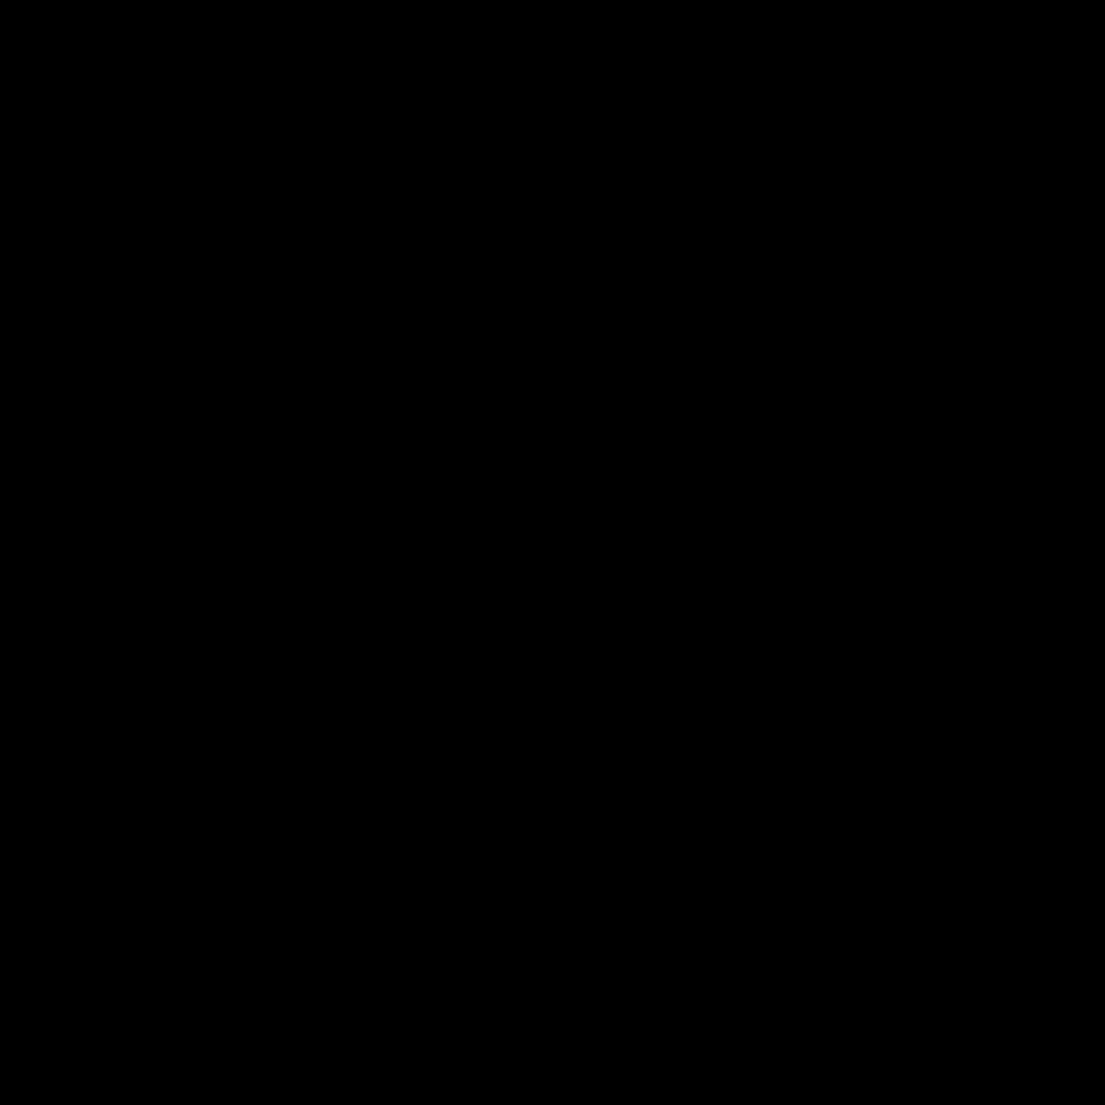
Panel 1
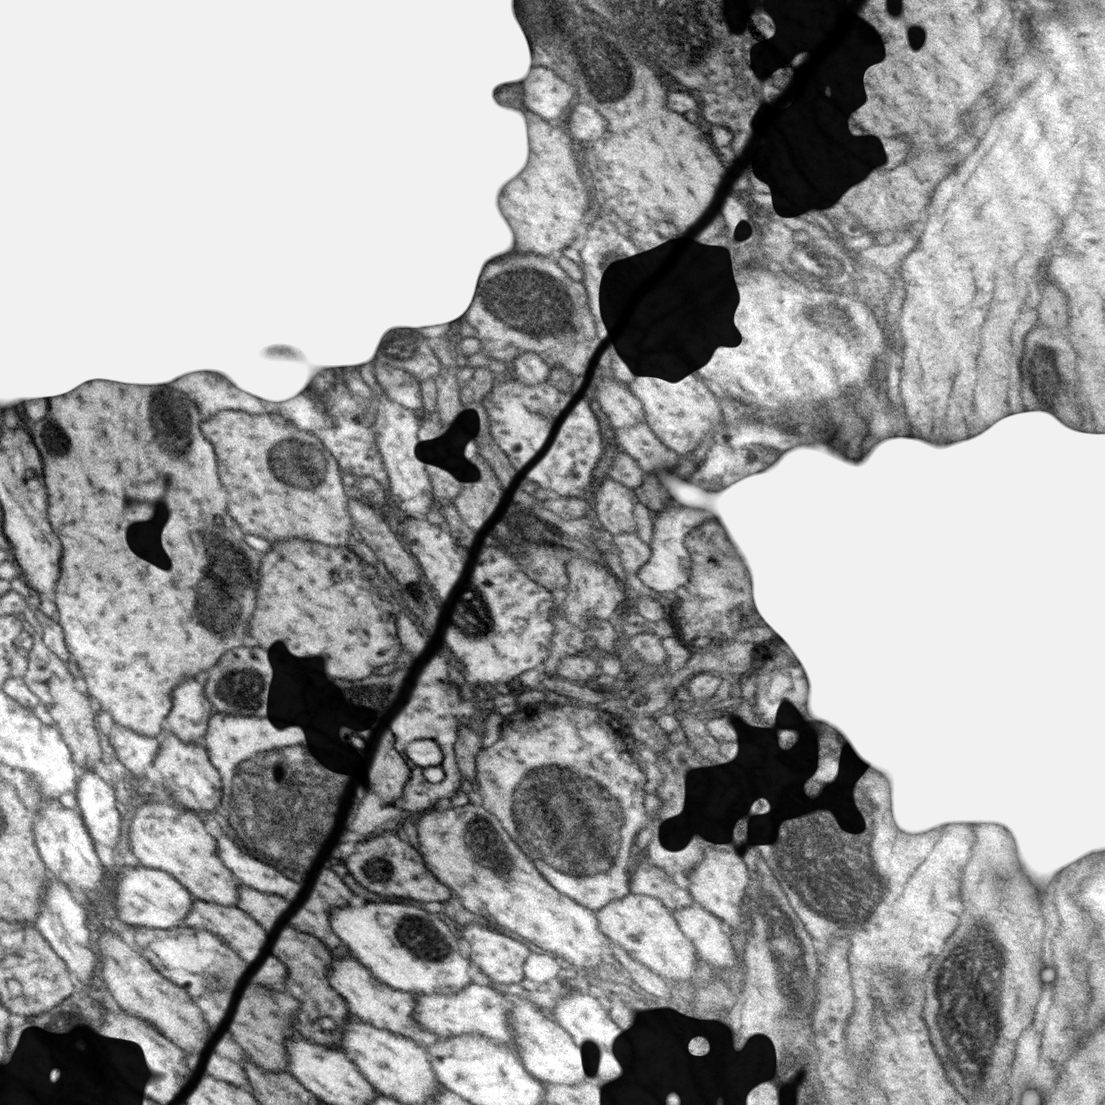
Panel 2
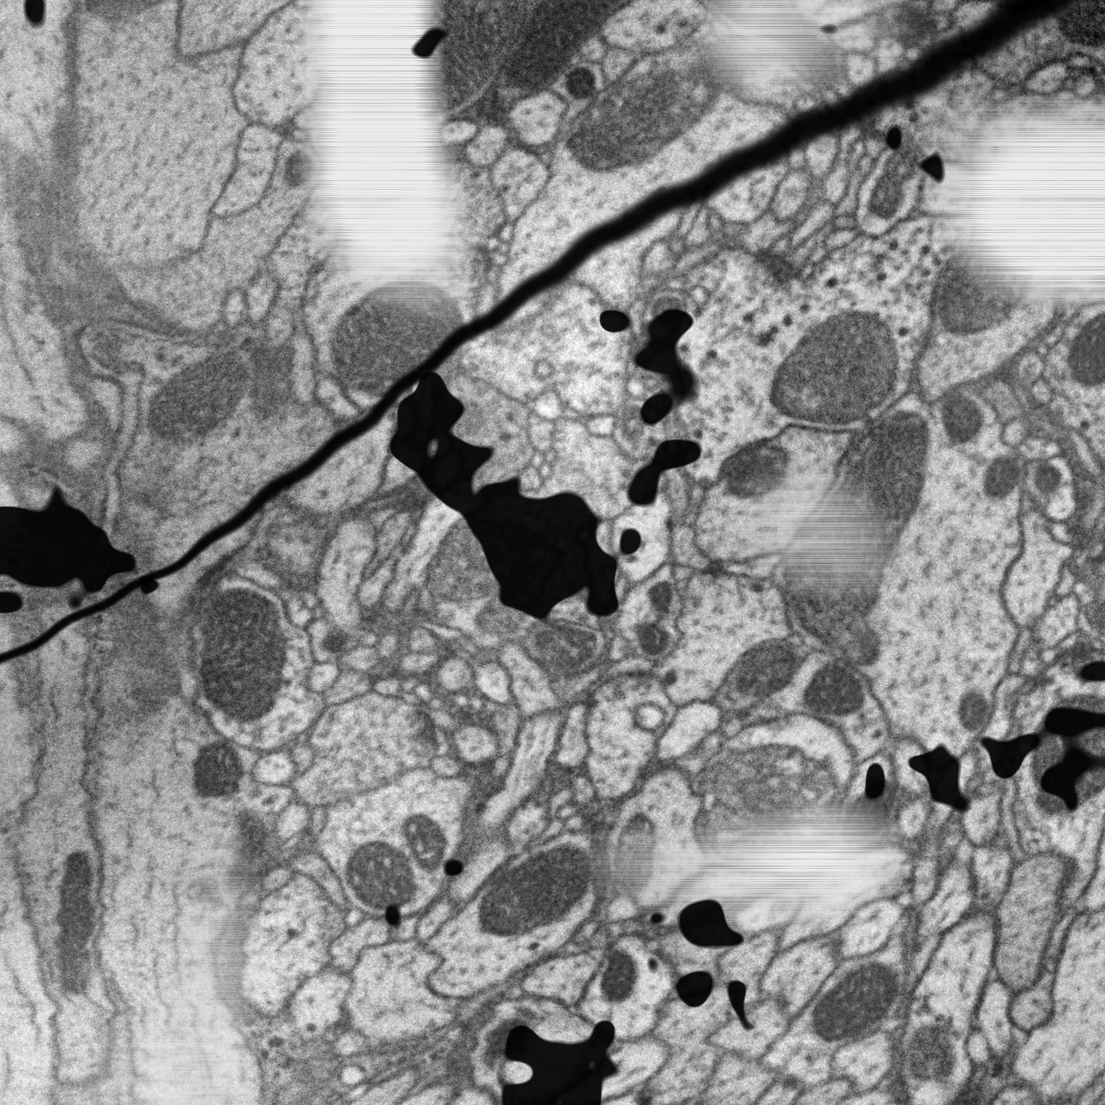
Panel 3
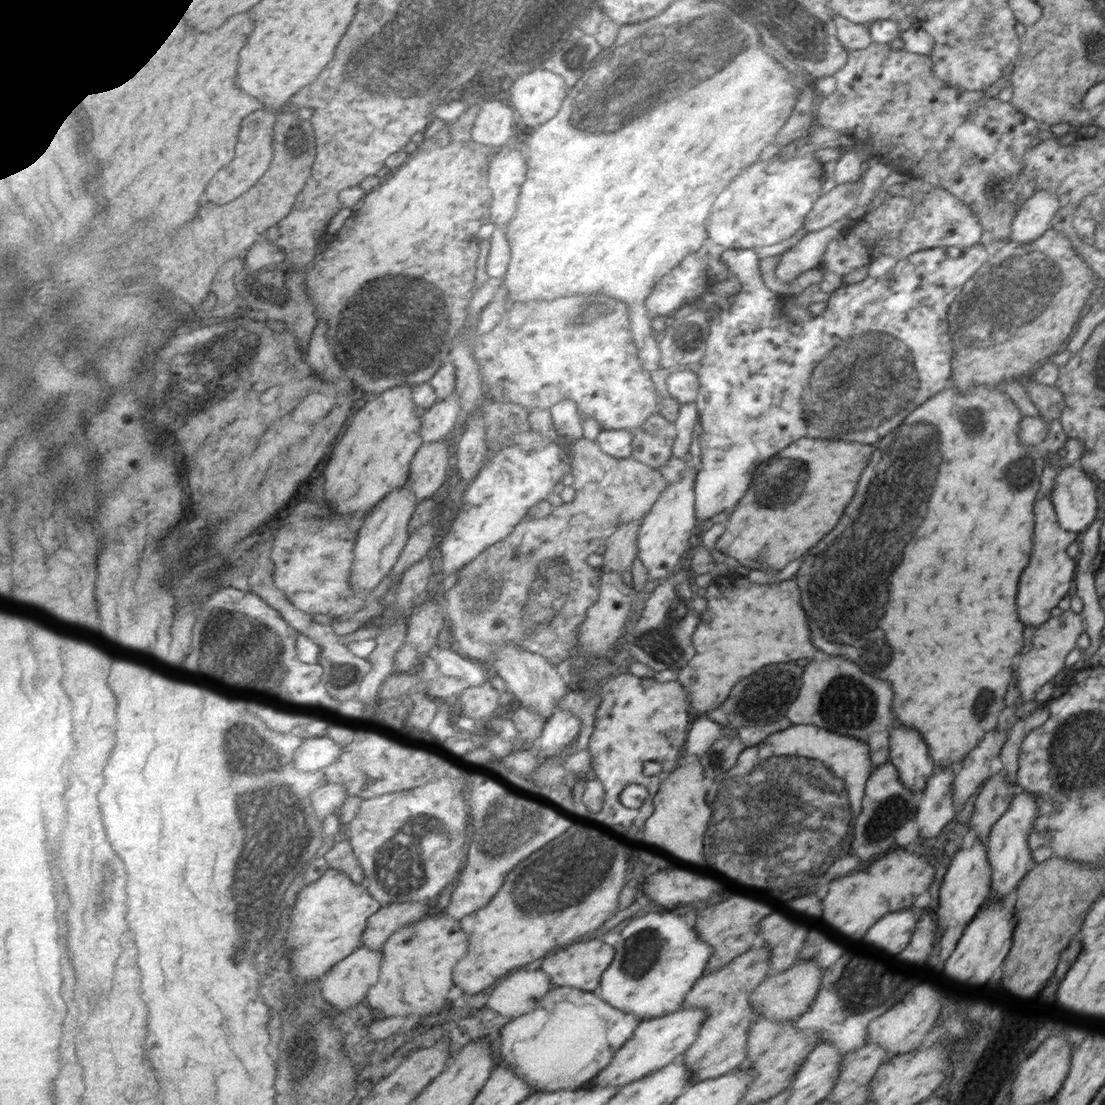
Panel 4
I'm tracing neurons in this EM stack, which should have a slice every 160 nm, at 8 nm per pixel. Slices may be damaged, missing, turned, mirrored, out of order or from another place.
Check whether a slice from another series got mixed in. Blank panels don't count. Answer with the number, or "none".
none

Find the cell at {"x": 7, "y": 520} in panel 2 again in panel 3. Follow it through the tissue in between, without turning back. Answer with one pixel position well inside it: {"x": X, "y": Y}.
{"x": 1030, "y": 583}

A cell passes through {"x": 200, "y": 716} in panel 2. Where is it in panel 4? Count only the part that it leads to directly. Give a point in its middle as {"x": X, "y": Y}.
{"x": 908, "y": 752}

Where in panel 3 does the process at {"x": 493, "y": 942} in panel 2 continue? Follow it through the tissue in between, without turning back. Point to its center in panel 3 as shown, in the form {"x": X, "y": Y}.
{"x": 564, "y": 979}

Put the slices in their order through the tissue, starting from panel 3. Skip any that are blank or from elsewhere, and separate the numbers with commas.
3, 4, 2

